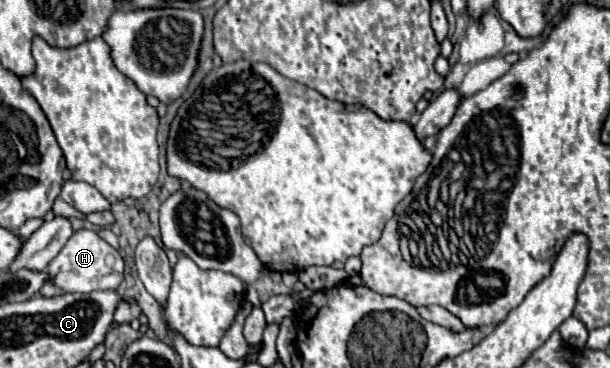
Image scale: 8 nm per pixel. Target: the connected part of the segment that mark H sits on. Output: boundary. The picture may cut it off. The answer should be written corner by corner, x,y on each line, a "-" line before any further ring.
77,230
61,252
49,264
51,284
43,286
41,296
55,296
65,292
93,292
115,290
123,282
123,258
93,230

